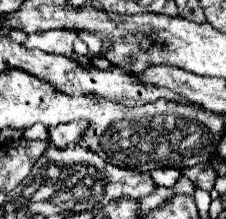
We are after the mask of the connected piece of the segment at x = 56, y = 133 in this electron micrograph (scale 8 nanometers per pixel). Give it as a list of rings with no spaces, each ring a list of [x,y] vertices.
[[[79,120],[79,122],[69,122],[69,124],[59,124],[57,128],[51,128],[49,134],[51,134],[51,142],[57,146],[57,148],[65,148],[67,144],[71,142],[79,142],[81,138],[81,132],[87,128],[87,122],[85,120]]]

